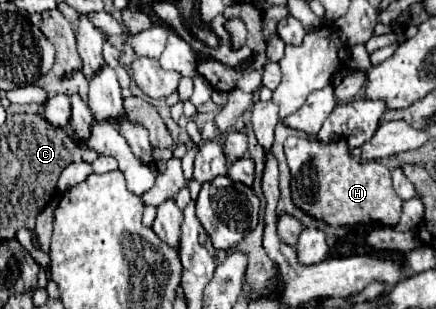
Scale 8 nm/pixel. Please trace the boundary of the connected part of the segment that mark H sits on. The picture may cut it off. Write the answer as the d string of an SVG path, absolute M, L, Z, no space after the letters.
M288 137L284 153L292 173L292 201L310 217L324 221L330 227L352 227L370 221L394 227L400 221L402 199L392 187L390 171L378 161L364 167L348 153L346 143L322 143L314 137Z

